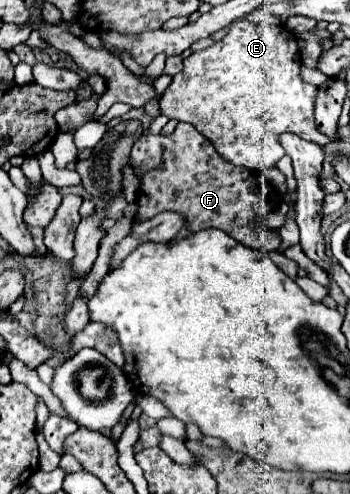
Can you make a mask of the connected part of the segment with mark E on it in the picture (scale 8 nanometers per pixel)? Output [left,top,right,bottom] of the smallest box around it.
[160,18,332,170]

